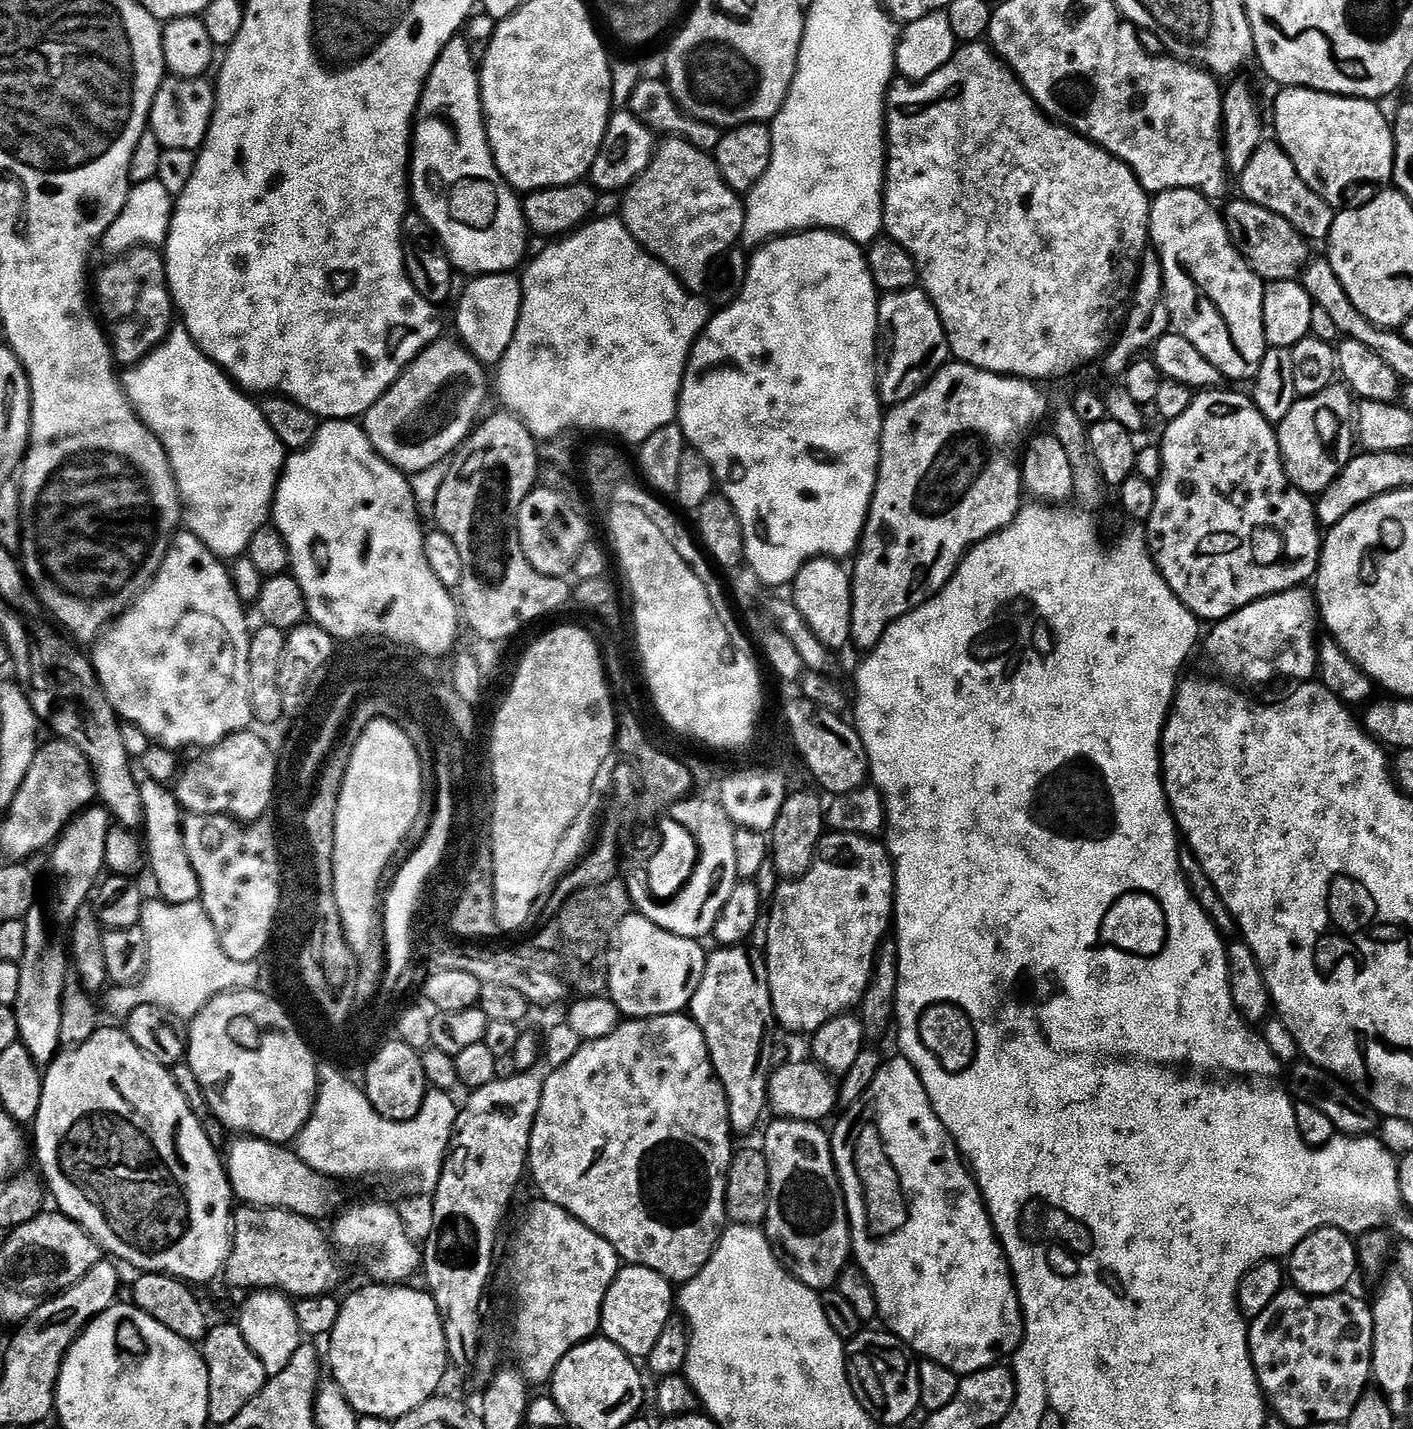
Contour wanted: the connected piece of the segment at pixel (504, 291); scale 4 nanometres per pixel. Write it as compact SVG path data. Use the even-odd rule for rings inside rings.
M514 272L511 273L496 273L494 275L479 275L474 279L471 279L469 282L470 292L467 292L468 296L465 296L466 300L459 300L463 302L464 308L456 308L454 316L456 317L456 326L458 328L458 332L462 338L461 343L468 349L473 357L485 367L494 368L497 367L503 360L506 352L509 350L509 346L511 346L513 340L515 339L515 334L517 332L517 328L519 326L523 306L524 306L524 284L523 279Z

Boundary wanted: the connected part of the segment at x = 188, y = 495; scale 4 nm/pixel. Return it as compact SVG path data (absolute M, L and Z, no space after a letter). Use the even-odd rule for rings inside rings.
M183 326L173 327L172 331L168 333L168 339L160 347L155 348L150 355L145 356L130 372L132 373L129 374L128 380L126 376L126 391L144 423L164 441L164 447L167 448L168 455L172 459L172 467L176 469L176 479L180 482L181 497L190 509L190 520L192 516L191 533L197 536L211 552L216 553L221 558L229 558L228 556L232 556L231 558L243 557L247 553L254 534L258 534L258 530L262 530L269 523L272 515L272 505L276 498L276 488L280 485L280 477L286 463L285 444L270 426L263 407L252 401L255 399L200 348L195 337Z

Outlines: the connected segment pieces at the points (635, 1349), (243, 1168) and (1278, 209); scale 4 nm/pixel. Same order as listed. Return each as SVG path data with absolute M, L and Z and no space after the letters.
M624 1266L621 1267L615 1283L612 1284L611 1290L607 1294L603 1306L603 1316L600 1319L600 1332L603 1339L617 1344L628 1356L647 1358L658 1346L658 1340L662 1338L663 1331L670 1327L671 1320L668 1319L672 1316L672 1308L674 1312L674 1288L666 1278L662 1278L649 1268Z
M236 1138L228 1156L226 1152L226 1167L235 1199L245 1200L245 1205L286 1210L317 1222L324 1222L327 1216L337 1215L340 1188L336 1184L339 1183L302 1162L302 1158L291 1147L272 1144L268 1140Z
M1279 147L1268 152L1263 159L1258 159L1247 180L1248 191L1244 193L1253 204L1260 204L1266 210L1281 215L1293 225L1304 238L1309 241L1327 241L1332 235L1332 227L1336 222L1337 209L1328 204L1317 189L1309 186L1307 181L1298 174L1291 157Z

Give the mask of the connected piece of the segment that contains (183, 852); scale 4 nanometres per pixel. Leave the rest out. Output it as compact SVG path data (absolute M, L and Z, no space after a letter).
M149 778L140 782L144 797L145 829L148 828L148 866L156 878L158 888L167 903L184 905L197 903L201 899L201 882L194 870L196 848L201 845L201 823L182 825L181 809L175 795L166 792L165 785Z

